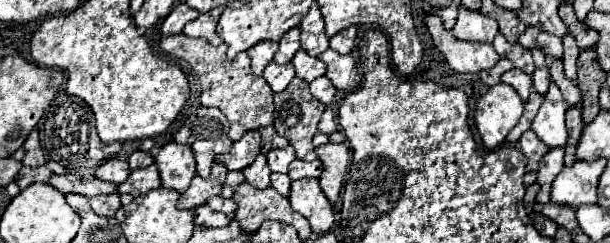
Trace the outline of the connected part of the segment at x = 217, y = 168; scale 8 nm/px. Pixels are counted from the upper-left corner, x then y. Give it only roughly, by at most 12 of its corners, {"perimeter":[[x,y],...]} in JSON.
{"perimeter":[[214,162],[208,180],[196,176],[180,196],[178,208],[202,206],[218,196],[228,168]]}

